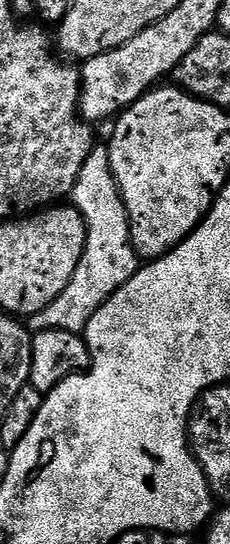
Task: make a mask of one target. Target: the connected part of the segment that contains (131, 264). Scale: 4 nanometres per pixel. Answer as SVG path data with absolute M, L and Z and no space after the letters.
M93 146L90 157L86 157L86 165L82 165L82 173L78 173L70 199L88 226L88 240L82 261L78 261L78 269L74 269L74 277L70 277L70 285L62 289L60 296L49 307L31 316L30 327L33 332L62 329L83 333L88 328L92 314L114 292L122 289L126 281L134 278L138 270L138 256L132 245L132 228L128 225L128 210L124 207L120 186L116 184L112 172L107 146Z

